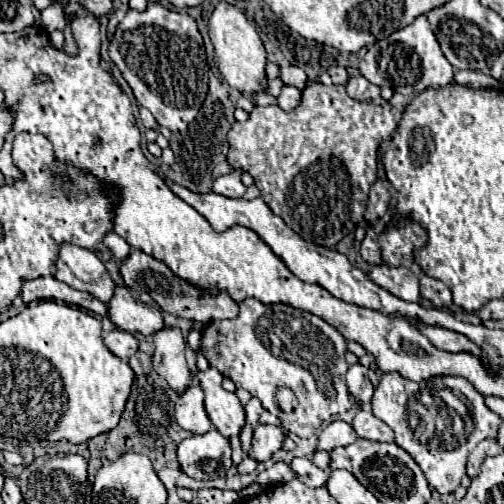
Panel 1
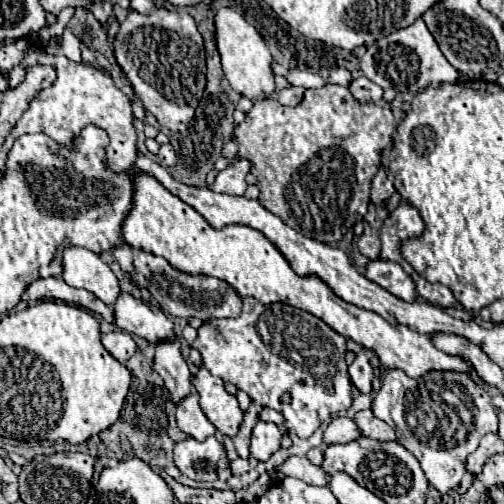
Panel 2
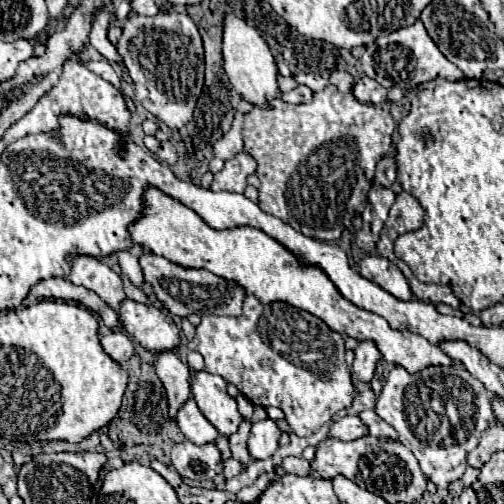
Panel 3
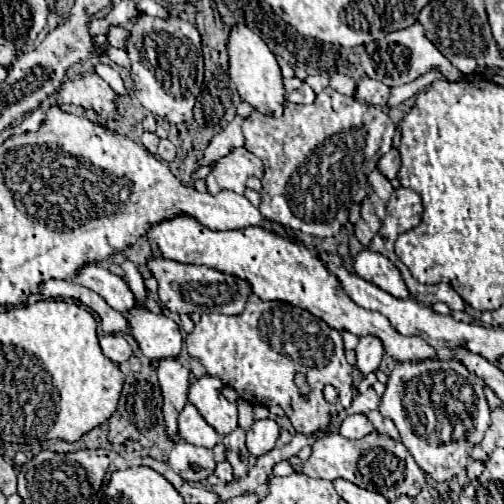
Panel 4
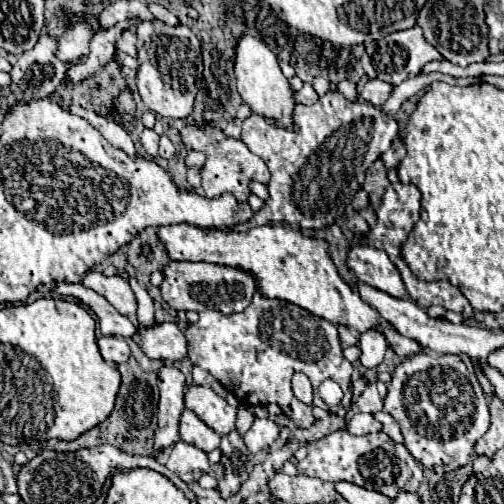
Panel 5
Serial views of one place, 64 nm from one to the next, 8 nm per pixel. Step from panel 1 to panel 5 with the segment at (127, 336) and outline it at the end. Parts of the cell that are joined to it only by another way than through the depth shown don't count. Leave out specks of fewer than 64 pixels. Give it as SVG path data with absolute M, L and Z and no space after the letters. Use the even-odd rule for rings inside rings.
M102 336L98 340L98 348L100 348L102 358L110 364L122 364L122 362L128 362L130 358L130 348L126 340L118 336Z

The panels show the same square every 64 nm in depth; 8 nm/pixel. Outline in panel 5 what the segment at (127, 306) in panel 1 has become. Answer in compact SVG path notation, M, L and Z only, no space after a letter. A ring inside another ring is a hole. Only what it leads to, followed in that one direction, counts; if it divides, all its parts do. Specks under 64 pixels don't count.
M154 324L152 328L138 330L140 342L142 342L142 352L150 358L160 358L160 360L170 360L180 362L188 354L188 340L184 332L172 324Z

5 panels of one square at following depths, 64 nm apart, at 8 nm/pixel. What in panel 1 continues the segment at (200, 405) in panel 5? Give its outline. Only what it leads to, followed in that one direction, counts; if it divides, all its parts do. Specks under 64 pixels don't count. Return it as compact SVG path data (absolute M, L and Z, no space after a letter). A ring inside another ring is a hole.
M210 367L198 372L200 388L204 390L204 408L216 430L224 436L238 436L244 426L244 408L236 394L226 392L221 386L224 376Z

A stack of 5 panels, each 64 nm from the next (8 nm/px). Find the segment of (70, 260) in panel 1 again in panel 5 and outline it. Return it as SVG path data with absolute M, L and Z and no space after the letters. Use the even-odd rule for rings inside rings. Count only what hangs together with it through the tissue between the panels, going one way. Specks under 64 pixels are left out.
M86 272L86 276L82 278L82 284L102 294L122 316L126 318L136 316L136 298L126 278L122 276L108 278L100 272Z

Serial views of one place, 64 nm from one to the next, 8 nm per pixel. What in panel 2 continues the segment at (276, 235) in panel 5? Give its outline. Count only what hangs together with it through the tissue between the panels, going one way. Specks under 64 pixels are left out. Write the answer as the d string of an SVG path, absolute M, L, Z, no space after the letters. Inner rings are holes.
M138 174L134 178L134 188L134 206L122 224L122 236L132 248L162 256L174 268L186 274L208 274L226 280L242 298L254 296L262 304L284 302L312 312L344 338L360 342L364 348L372 348L382 366L400 368L410 378L420 378L430 370L472 374L472 368L466 360L440 352L428 336L406 326L392 326L376 312L368 312L340 300L340 296L336 296L318 276L298 276L284 254L262 232L240 224L224 226L222 230L212 228L192 206L170 194L148 174Z

